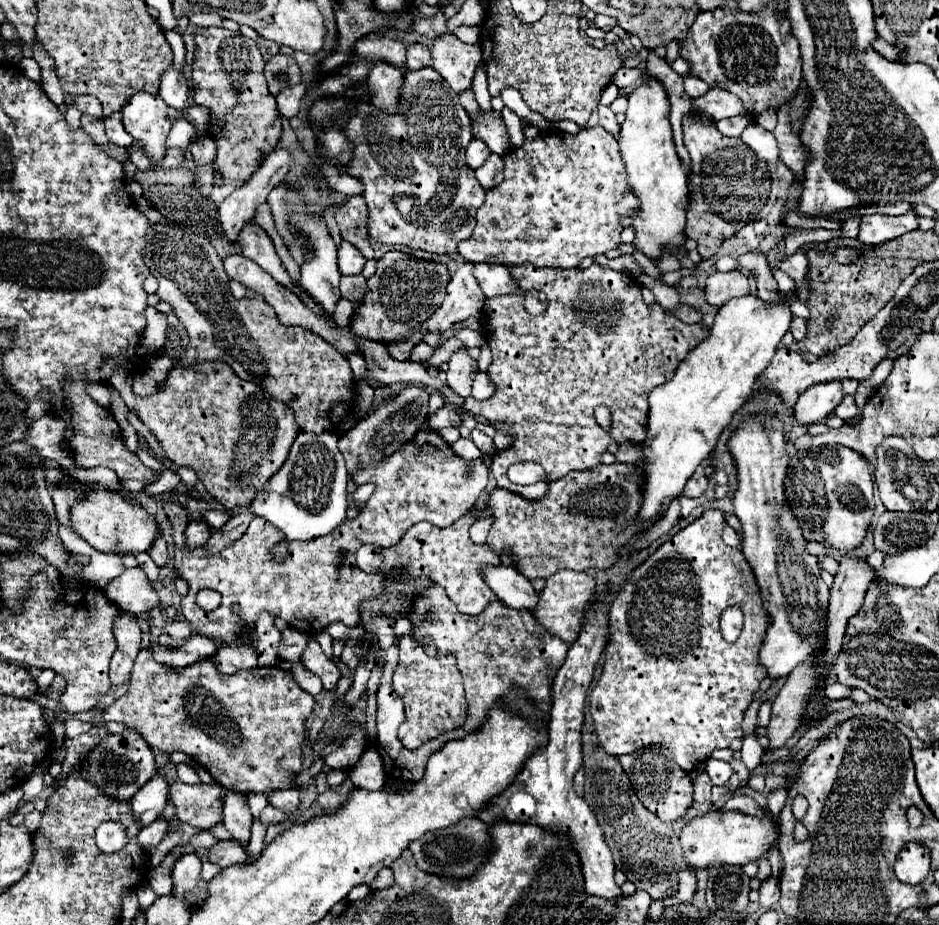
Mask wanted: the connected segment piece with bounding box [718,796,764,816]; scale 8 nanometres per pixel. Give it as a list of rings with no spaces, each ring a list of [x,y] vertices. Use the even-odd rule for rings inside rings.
[[[732,796],[718,812],[724,812],[724,810],[740,810],[740,812],[752,814],[752,816],[762,816],[764,814],[764,810],[758,806],[758,802],[752,800],[750,796]]]

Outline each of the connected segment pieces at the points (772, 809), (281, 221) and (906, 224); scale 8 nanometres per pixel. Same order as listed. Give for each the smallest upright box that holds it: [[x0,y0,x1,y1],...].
[[766,788,786,816],[268,184,342,316],[858,210,918,246]]

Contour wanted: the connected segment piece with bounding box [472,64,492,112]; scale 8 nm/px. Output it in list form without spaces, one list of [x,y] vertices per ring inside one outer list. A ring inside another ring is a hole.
[[[480,64],[480,66],[476,68],[476,76],[474,76],[474,86],[472,86],[472,90],[474,90],[474,96],[476,96],[478,104],[480,104],[480,108],[482,108],[484,112],[490,112],[492,106],[490,106],[490,94],[488,94],[488,82],[486,82],[484,64]]]

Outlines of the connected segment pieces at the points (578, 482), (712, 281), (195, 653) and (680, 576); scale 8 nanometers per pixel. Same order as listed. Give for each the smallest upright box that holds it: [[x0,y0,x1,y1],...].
[[486,464,640,578],[704,270,748,308],[152,634,216,668],[590,510,768,772]]

